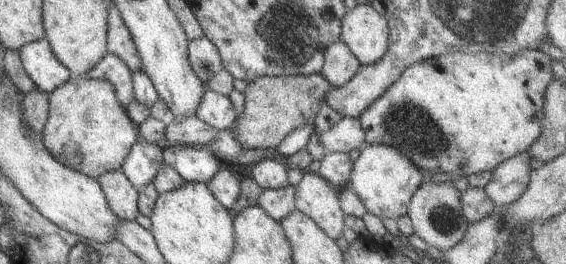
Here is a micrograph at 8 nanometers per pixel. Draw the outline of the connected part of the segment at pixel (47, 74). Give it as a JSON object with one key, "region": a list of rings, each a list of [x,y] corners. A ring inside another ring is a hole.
{"region":[[[42,37],[22,45],[18,54],[28,78],[34,83],[34,87],[41,91],[49,93],[73,76],[57,61],[47,41]]]}

